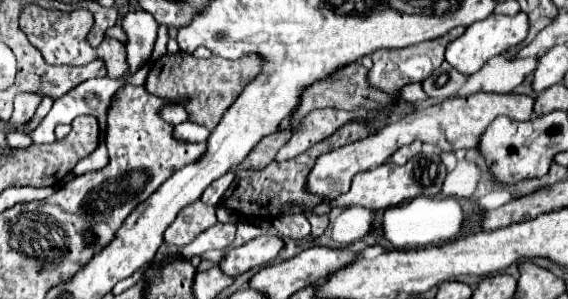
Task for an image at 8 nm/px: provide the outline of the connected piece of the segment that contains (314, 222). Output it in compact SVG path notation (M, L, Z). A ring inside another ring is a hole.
M308 213L308 219L310 219L310 225L312 226L311 234L313 234L314 237L320 237L320 235L326 231L326 227L328 227L328 215L316 217L316 215Z

